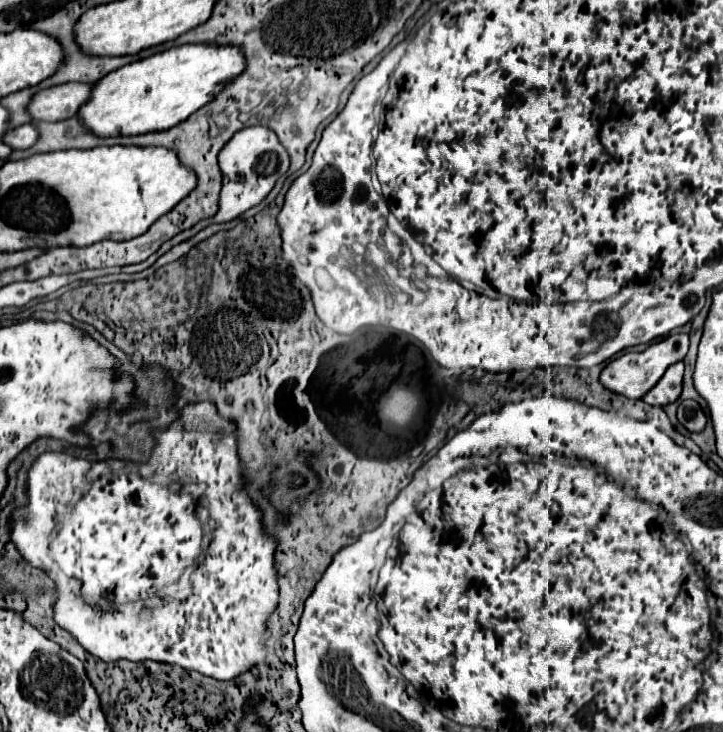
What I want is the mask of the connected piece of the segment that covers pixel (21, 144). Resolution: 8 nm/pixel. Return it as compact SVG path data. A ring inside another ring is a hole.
M22 125L16 127L14 131L10 131L10 135L6 135L4 143L10 143L10 147L14 149L30 149L36 141L38 141L40 133L36 129L36 125Z

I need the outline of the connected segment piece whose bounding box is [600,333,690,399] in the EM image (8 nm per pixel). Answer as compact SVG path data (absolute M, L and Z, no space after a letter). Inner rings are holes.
M676 333L676 335L668 335L666 339L662 339L658 343L652 343L646 351L628 351L628 353L620 355L618 359L612 359L604 367L600 381L606 389L610 389L614 393L620 393L628 399L642 399L662 379L662 375L666 373L666 369L670 365L674 365L686 357L688 345L690 345L688 333Z

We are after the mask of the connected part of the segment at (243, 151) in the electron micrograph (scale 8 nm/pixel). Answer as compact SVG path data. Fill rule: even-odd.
M256 125L256 127L244 127L230 139L230 143L222 149L222 155L218 155L218 161L222 163L222 207L218 209L218 215L214 219L202 221L202 225L212 225L212 223L226 223L232 219L238 219L242 213L248 209L260 205L266 195L274 189L278 181L278 173L286 173L290 169L290 155L280 143L278 135L270 131L268 127Z

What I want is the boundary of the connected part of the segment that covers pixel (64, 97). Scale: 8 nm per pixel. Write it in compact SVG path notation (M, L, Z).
M64 83L58 87L50 87L46 91L40 91L32 101L30 101L30 115L38 121L64 121L70 117L76 117L80 107L90 101L92 97L92 83Z

